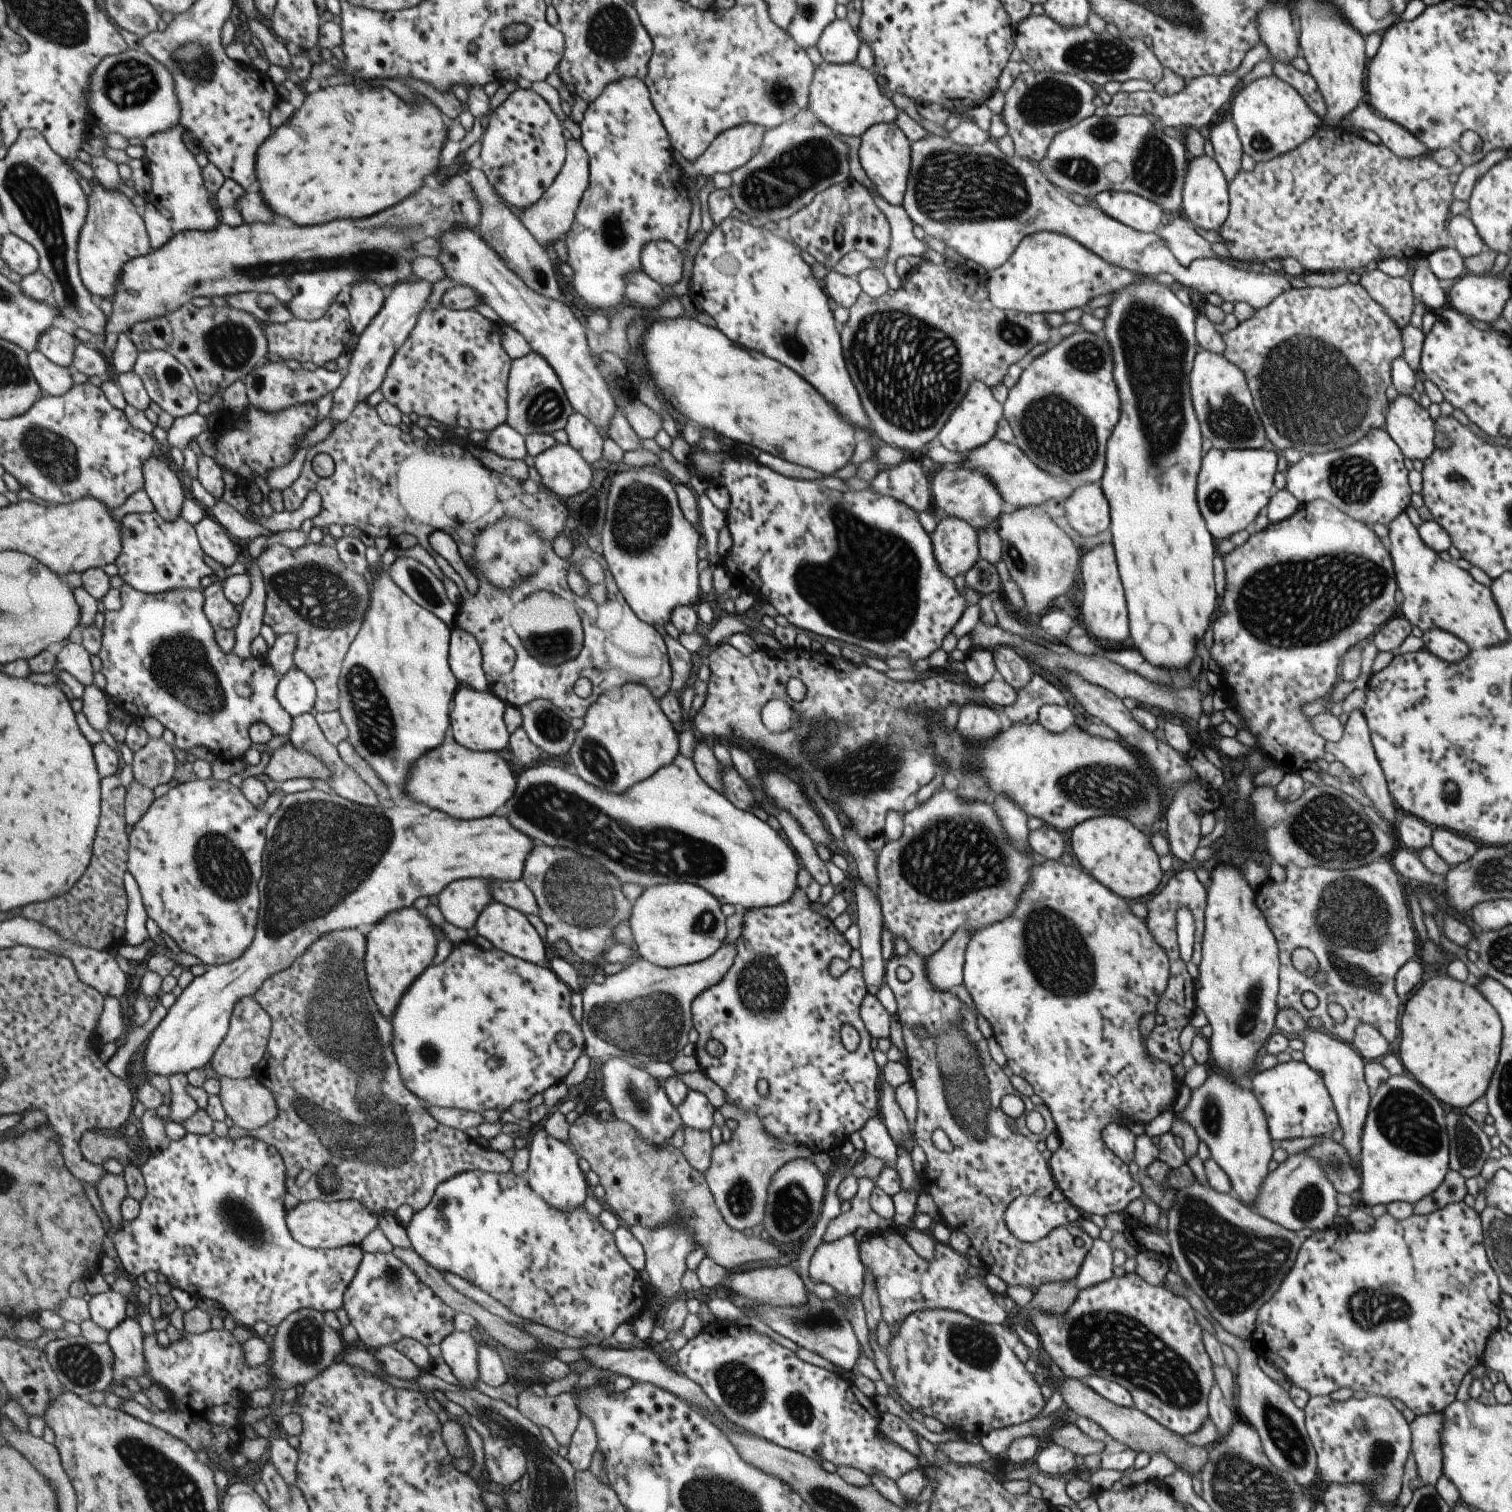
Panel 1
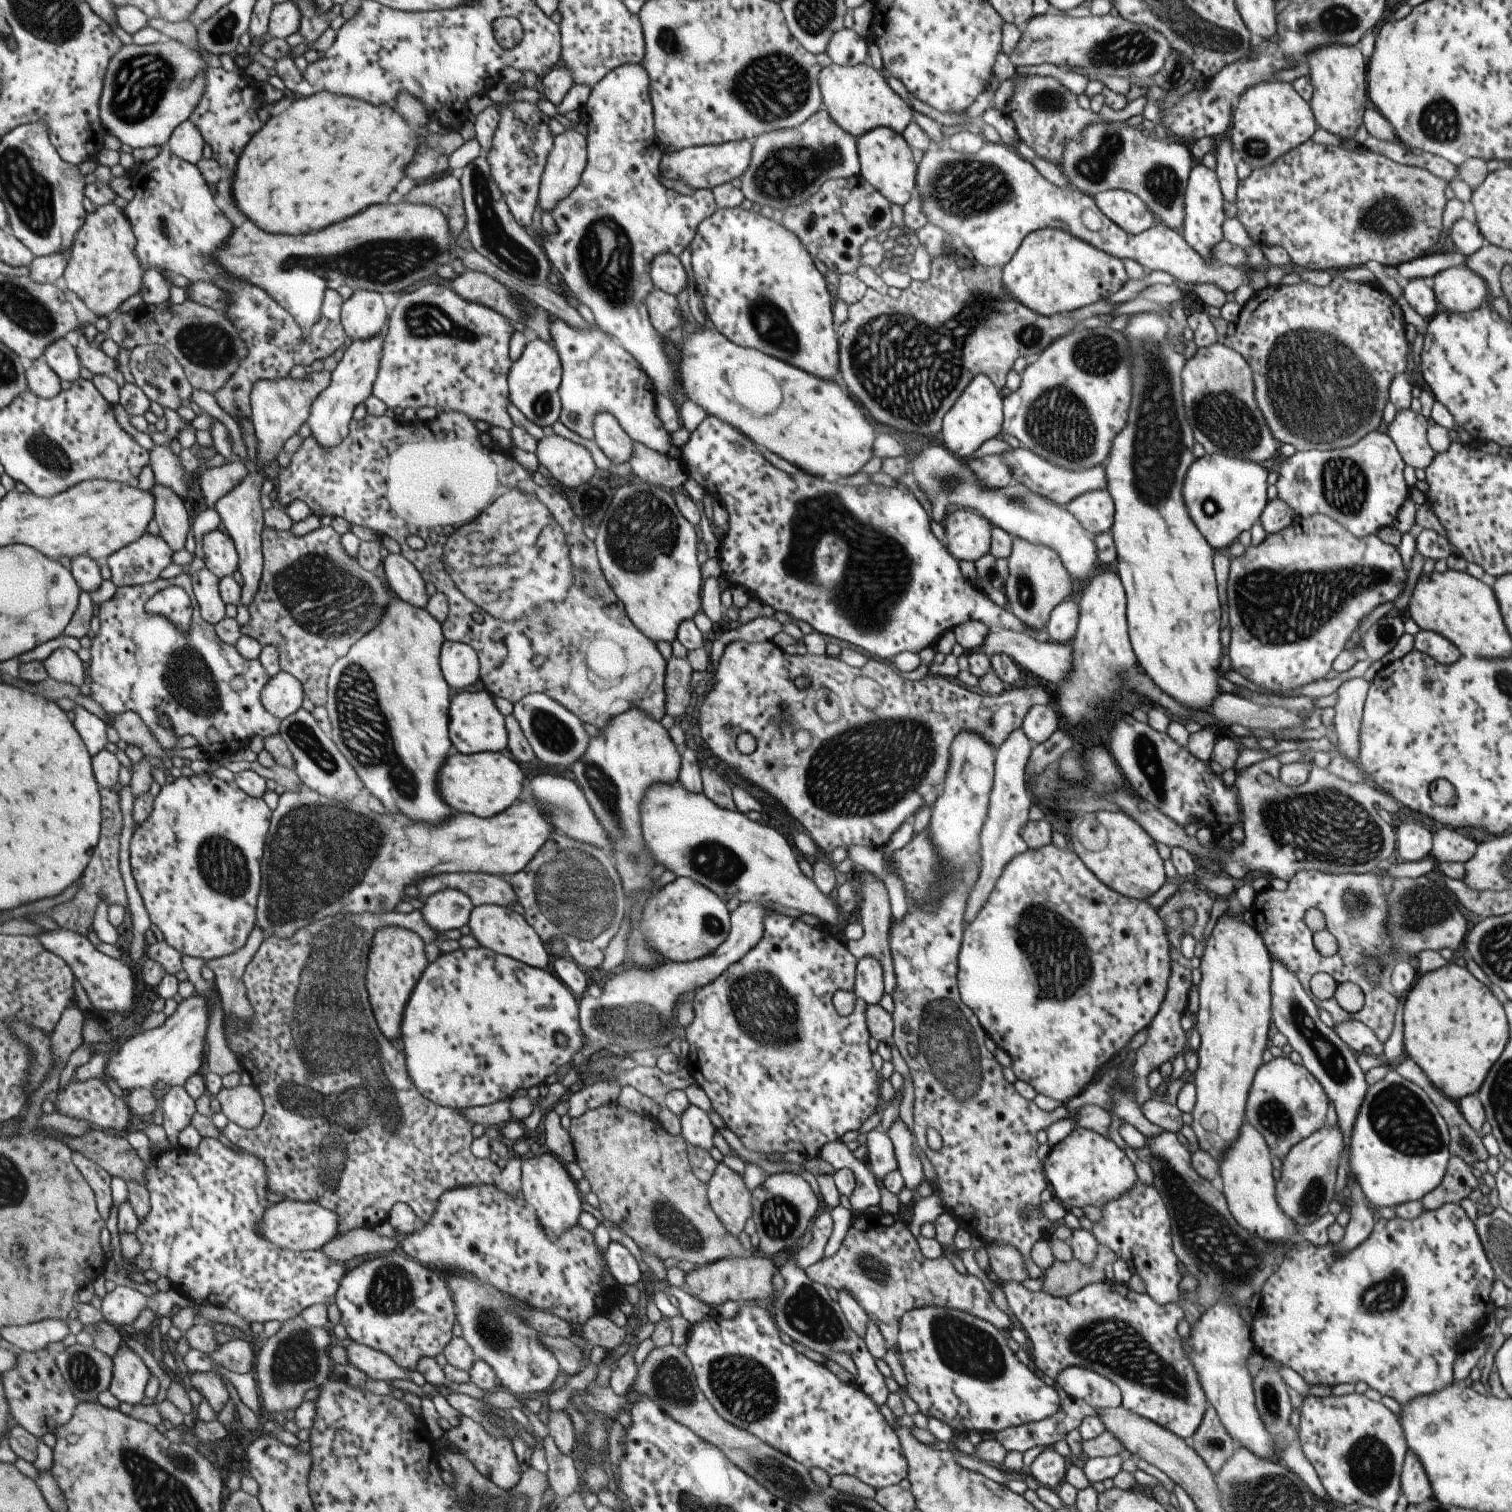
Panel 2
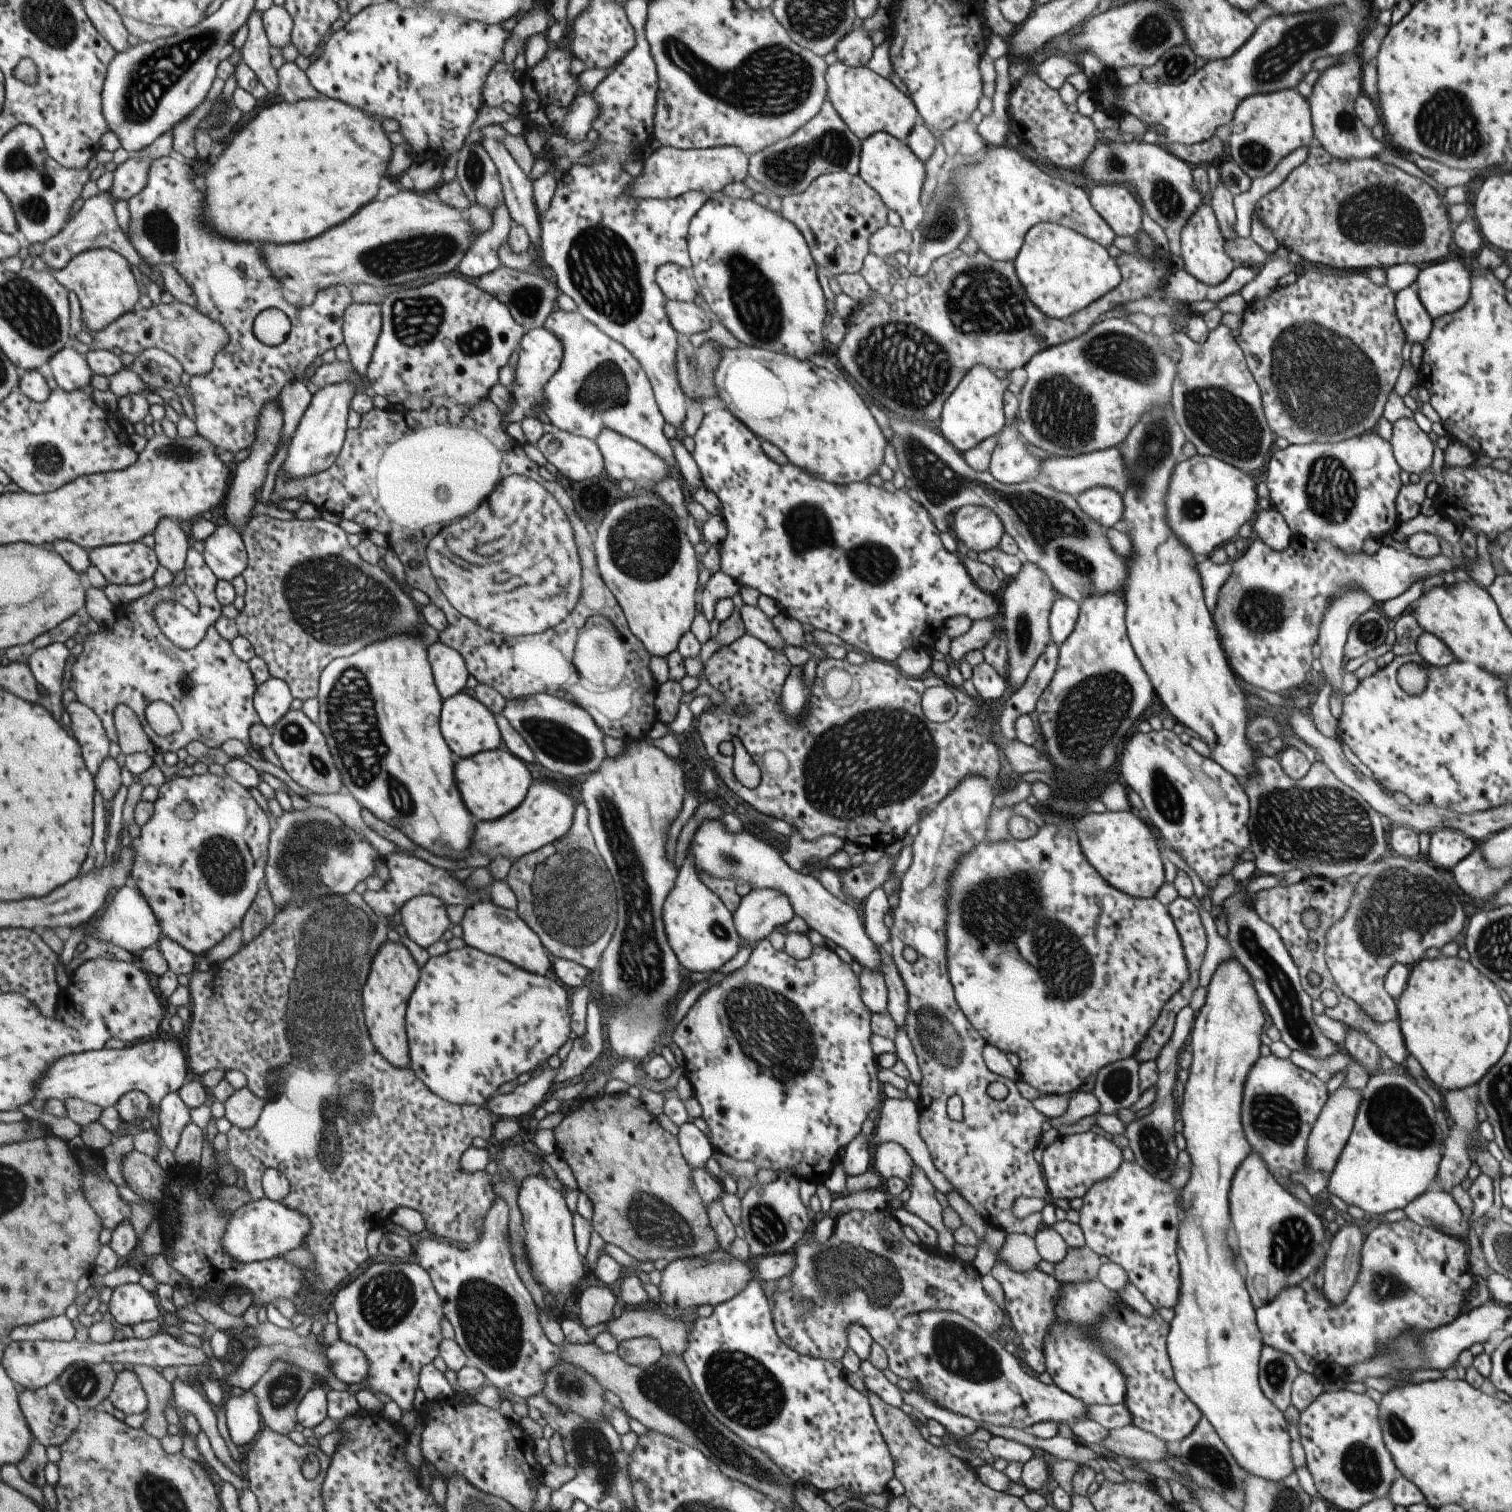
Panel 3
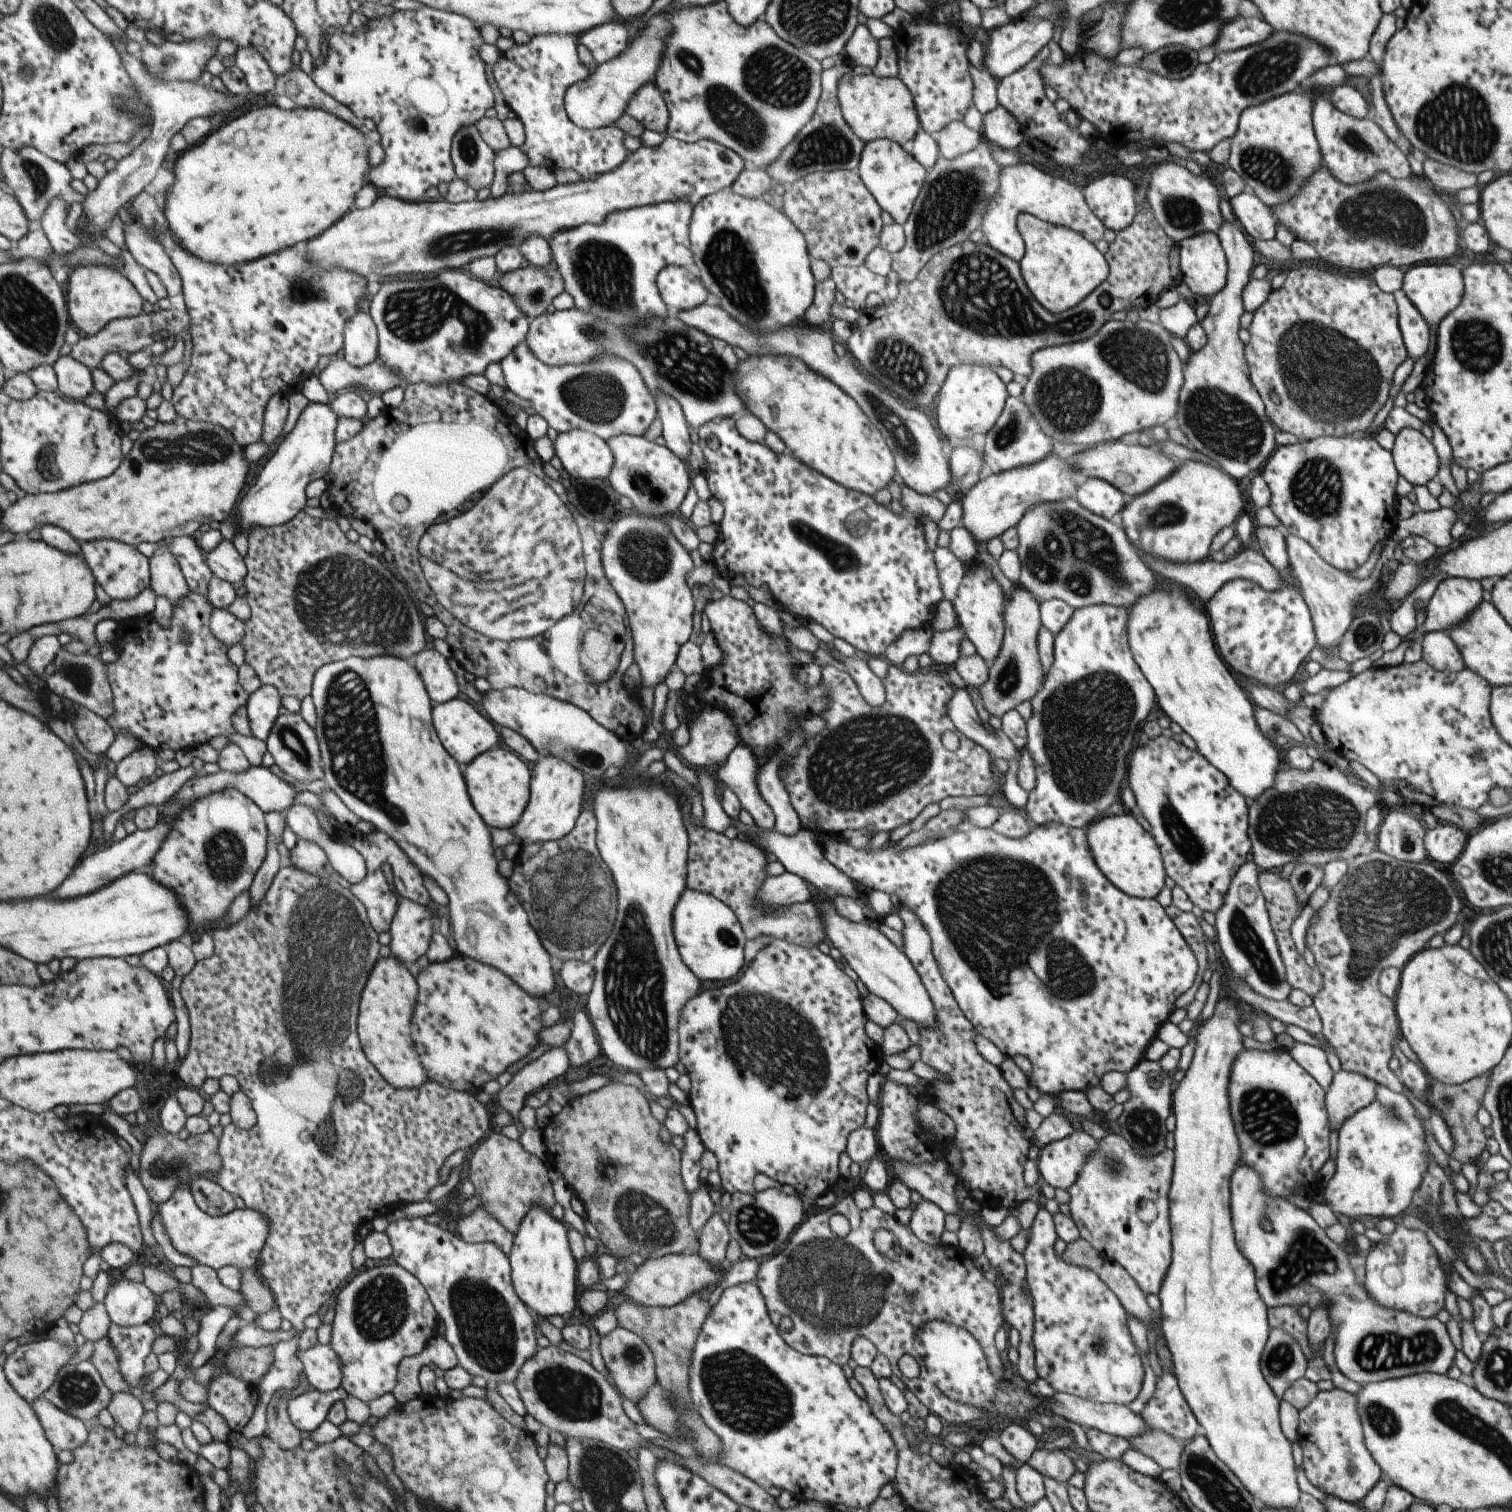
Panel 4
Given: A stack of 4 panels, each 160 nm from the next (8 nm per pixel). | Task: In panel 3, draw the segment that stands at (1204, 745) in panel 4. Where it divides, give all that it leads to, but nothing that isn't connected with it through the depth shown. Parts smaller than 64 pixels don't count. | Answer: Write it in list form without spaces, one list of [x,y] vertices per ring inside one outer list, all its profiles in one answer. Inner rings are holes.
[[[1167,402],[1162,407],[1151,407],[1131,427],[1129,434],[1123,439],[1123,446],[1118,449],[1122,456],[1122,467],[1126,476],[1126,487],[1123,491],[1122,518],[1127,522],[1126,535],[1133,544],[1133,556],[1127,562],[1126,586],[1122,597],[1125,603],[1124,623],[1126,633],[1139,664],[1143,666],[1153,690],[1163,706],[1176,718],[1182,726],[1191,728],[1199,734],[1203,742],[1210,748],[1211,756],[1223,770],[1232,774],[1240,782],[1254,773],[1254,758],[1257,752],[1248,742],[1245,729],[1249,721],[1249,709],[1245,702],[1245,694],[1235,684],[1227,668],[1227,660],[1217,640],[1217,632],[1211,620],[1209,610],[1203,604],[1201,580],[1195,570],[1195,562],[1199,560],[1192,552],[1187,552],[1183,544],[1171,530],[1167,528],[1165,495],[1174,466],[1183,458],[1181,448],[1187,441],[1181,427],[1176,423],[1172,406]]]

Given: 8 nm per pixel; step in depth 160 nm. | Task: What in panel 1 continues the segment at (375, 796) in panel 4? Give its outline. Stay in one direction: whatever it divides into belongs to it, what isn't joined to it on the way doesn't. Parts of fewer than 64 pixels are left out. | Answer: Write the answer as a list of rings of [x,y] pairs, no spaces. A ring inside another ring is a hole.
[[[382,566],[373,580],[369,611],[357,638],[347,653],[340,678],[340,710],[349,727],[349,741],[367,759],[387,784],[396,784],[405,794],[410,780],[411,764],[425,752],[442,746],[445,730],[451,725],[454,696],[460,680],[450,665],[453,628],[434,612],[423,608],[395,582]],[[491,901],[475,926],[477,933],[505,952],[539,964],[545,960],[545,946],[529,918],[516,908]]]

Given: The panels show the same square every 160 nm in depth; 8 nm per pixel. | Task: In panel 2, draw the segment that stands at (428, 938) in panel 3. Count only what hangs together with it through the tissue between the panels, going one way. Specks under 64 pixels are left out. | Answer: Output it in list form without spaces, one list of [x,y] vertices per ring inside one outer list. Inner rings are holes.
[[[446,888],[431,895],[423,906],[427,922],[439,932],[459,930],[469,925],[476,907],[474,900],[459,889]]]

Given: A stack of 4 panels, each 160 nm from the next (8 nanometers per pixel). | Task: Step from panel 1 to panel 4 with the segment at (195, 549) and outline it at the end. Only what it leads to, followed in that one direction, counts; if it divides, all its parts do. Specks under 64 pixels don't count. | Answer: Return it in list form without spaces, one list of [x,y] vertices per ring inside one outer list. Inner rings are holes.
[[[101,539],[81,544],[82,556],[87,560],[99,585],[112,595],[136,595],[151,584],[150,558],[130,544],[119,540]]]

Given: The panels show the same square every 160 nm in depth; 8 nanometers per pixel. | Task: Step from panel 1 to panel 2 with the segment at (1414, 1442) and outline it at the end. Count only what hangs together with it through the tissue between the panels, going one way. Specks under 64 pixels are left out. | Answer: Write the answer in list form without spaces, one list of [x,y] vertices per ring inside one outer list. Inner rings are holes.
[[[1406,1451],[1400,1472],[1400,1492],[1408,1503],[1417,1504],[1432,1496],[1429,1479],[1423,1470],[1419,1459]]]

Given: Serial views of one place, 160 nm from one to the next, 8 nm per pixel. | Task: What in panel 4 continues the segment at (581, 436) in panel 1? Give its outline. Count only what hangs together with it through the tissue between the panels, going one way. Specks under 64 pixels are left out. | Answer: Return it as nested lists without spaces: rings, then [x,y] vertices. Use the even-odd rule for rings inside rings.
[[[523,341],[509,356],[506,356],[501,366],[506,378],[506,387],[518,394],[525,405],[532,406],[537,414],[557,433],[573,429],[589,431],[595,436],[607,440],[617,435],[635,435],[642,437],[655,420],[656,406],[652,392],[645,386],[639,371],[628,360],[610,355],[599,355],[583,364],[546,365],[543,364],[530,346]]]

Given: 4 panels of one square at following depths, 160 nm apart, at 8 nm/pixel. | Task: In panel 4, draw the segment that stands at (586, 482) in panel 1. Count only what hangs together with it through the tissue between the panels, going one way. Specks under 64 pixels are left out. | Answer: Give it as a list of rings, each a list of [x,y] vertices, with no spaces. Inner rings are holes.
[[[573,429],[558,433],[553,455],[567,474],[575,478],[605,479],[609,474],[613,455],[605,441],[589,431]]]

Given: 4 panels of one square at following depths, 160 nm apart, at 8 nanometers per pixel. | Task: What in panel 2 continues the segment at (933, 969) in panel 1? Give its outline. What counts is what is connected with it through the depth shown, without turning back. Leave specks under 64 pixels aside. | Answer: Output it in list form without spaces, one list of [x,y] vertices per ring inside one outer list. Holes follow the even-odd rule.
[[[1017,729],[1004,740],[1001,746],[997,747],[994,754],[992,789],[986,817],[979,833],[979,850],[981,852],[979,874],[966,898],[962,928],[965,928],[974,919],[978,910],[987,902],[990,890],[994,887],[995,881],[1003,872],[1005,865],[1015,855],[1028,849],[1028,846],[1020,837],[1020,830],[1028,821],[1027,811],[1033,803],[1024,780],[1025,762],[1032,747],[1033,745],[1023,734],[1023,731]]]

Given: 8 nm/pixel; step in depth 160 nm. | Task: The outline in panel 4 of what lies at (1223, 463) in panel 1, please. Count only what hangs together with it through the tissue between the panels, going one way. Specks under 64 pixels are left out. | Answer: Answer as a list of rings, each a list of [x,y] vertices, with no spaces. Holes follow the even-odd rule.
[[[1183,460],[1181,466],[1175,468],[1167,478],[1161,479],[1161,482],[1135,496],[1128,506],[1124,506],[1121,512],[1123,532],[1135,549],[1144,550],[1172,563],[1194,563],[1209,556],[1211,541],[1221,528],[1233,526],[1243,508],[1244,496],[1244,483],[1238,482],[1223,469],[1197,460]]]

